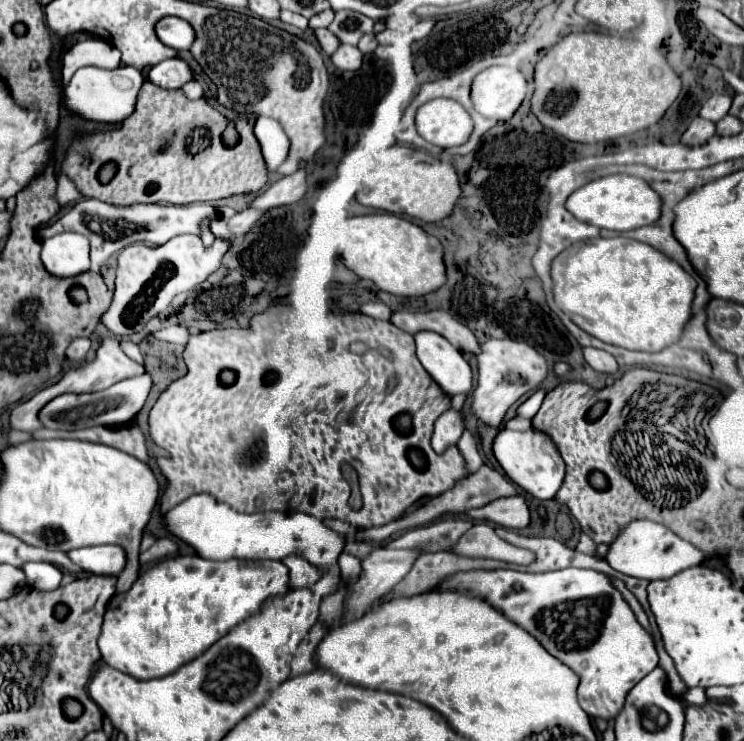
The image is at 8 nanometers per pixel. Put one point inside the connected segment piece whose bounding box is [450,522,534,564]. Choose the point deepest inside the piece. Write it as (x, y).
(480, 541)

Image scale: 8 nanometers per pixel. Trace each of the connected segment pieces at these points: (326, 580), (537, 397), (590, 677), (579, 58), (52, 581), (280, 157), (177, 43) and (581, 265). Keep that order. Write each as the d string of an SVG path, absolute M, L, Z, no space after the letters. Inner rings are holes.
M200 492L192 494L178 506L174 506L164 516L164 526L176 538L190 544L202 558L210 560L230 560L230 558L248 558L248 560L284 560L286 556L298 554L316 566L322 566L326 572L312 586L316 601L338 589L342 581L338 570L338 557L344 548L344 536L338 541L324 540L332 536L316 534L336 534L322 520L302 512L266 511L255 513L236 512L228 504L216 500L212 494Z
M540 388L540 390L536 390L526 402L522 402L520 406L518 406L518 410L516 410L516 416L522 416L522 418L528 418L528 420L532 420L534 418L534 414L540 410L540 406L542 406L542 402L544 402L544 388Z
M564 568L556 572L518 572L518 570L466 570L444 578L434 592L460 592L466 596L480 598L490 606L498 608L510 622L524 628L530 636L534 636L542 648L546 648L554 658L574 670L580 678L578 684L578 704L590 718L612 720L624 706L626 694L658 666L658 654L654 648L654 640L644 630L634 612L630 610L628 602L622 594L614 588L612 580L596 570L582 570L582 568Z
M576 32L564 36L536 64L530 110L540 120L542 126L554 130L556 134L562 134L572 142L594 144L594 142L628 136L648 128L650 124L656 124L664 116L668 106L676 100L678 94L680 94L680 78L668 66L660 50L654 52L654 48L646 48L630 38L618 38L600 32Z
M28 562L24 564L24 574L28 578L28 586L36 590L54 590L60 586L62 572L60 568L46 562Z
M258 118L254 124L254 136L262 148L262 156L270 174L274 174L288 154L288 136L272 118Z
M168 16L162 18L156 26L158 40L164 42L164 46L170 46L174 50L188 50L194 40L194 30L186 20Z
M624 238L574 242L552 260L556 306L590 336L628 350L660 352L676 342L690 320L696 280L648 244Z

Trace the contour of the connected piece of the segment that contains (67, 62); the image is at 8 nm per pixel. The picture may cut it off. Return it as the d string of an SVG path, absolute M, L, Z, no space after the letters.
M86 40L74 44L68 52L62 54L62 86L66 86L72 74L82 66L114 70L120 66L120 52L106 40Z

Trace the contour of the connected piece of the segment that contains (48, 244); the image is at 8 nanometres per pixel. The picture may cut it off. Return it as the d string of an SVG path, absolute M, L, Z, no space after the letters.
M64 232L42 242L42 264L58 278L78 276L90 270L88 252L90 246L86 236Z

